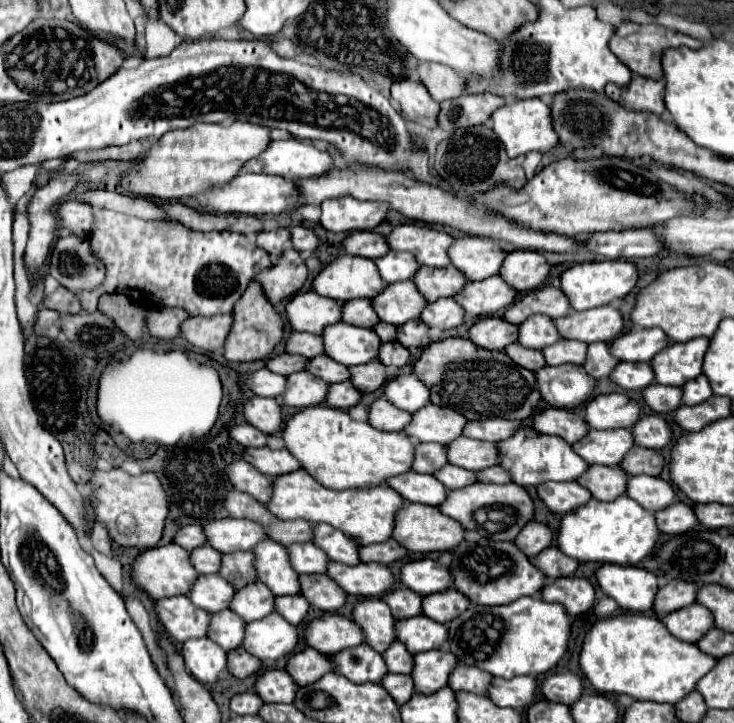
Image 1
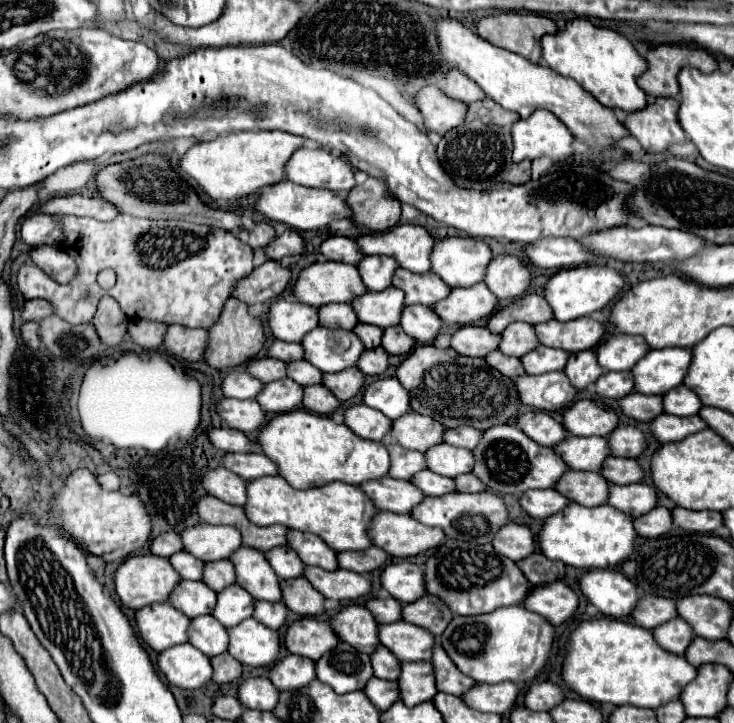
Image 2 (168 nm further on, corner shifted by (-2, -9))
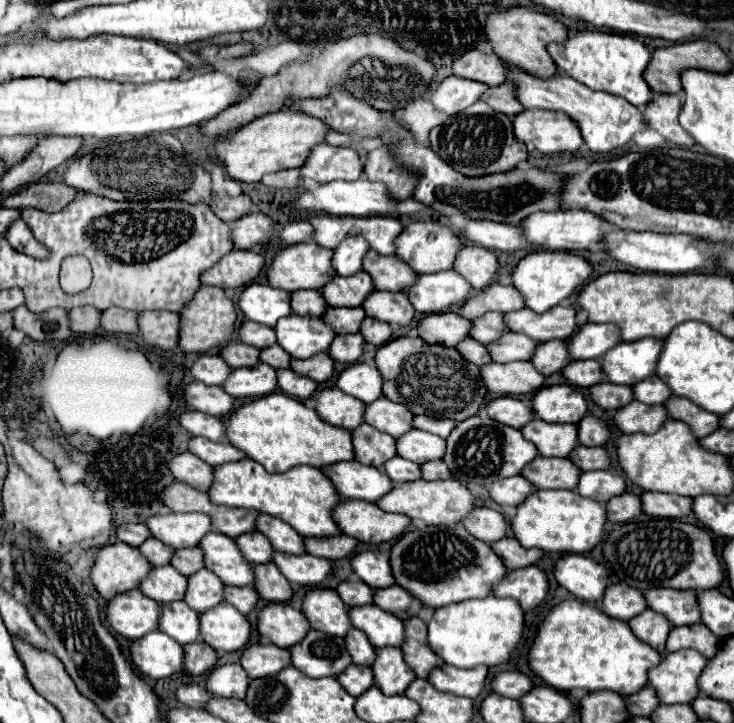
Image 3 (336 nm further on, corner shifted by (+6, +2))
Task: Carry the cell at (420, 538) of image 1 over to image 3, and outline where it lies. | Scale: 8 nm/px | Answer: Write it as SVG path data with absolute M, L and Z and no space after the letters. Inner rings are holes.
M340 501L332 511L334 521L340 525L342 533L356 537L362 543L382 543L398 539L410 519L400 513L386 513L376 503L368 501Z

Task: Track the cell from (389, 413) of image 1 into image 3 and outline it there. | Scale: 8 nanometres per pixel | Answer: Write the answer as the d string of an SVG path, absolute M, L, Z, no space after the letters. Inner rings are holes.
M324 387L316 391L314 401L318 417L330 425L352 431L364 421L364 403L360 403L356 397L342 393L338 387Z

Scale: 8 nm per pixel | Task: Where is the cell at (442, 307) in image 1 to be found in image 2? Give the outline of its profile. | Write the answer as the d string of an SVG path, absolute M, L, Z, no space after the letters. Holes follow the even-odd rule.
M406 306L400 326L420 344L432 344L442 330L442 320L438 320L438 316L434 316L432 308L428 306Z

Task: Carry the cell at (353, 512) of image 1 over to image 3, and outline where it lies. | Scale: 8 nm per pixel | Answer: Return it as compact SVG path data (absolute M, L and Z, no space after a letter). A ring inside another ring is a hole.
M250 459L224 463L214 467L214 481L208 489L208 497L212 497L212 503L216 505L256 509L260 513L280 517L304 537L330 537L340 533L332 519L332 509L338 505L340 495L320 469L312 469L308 465L298 465L296 469L288 469L288 473L268 473L260 463Z

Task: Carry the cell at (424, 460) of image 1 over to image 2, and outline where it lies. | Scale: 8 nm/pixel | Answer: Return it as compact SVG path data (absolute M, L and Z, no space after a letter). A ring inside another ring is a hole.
M398 444L396 446L388 446L388 450L390 450L390 458L392 458L392 466L390 466L390 476L392 478L412 480L412 476L416 472L426 470L422 452L406 450L406 448L398 446Z

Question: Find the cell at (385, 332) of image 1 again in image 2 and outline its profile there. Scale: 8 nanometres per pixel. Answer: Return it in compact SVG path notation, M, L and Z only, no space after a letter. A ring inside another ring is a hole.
M368 324L356 326L354 332L356 332L356 336L360 336L360 340L364 340L366 348L380 346L380 340L382 340L382 334L384 334L384 330L380 330L376 326L368 326Z

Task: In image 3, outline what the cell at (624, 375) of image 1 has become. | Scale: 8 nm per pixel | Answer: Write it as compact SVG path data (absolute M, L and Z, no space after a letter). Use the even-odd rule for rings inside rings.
M594 359L572 361L560 373L568 383L572 383L576 387L590 387L590 385L604 381L604 373L600 369L600 363L594 361Z

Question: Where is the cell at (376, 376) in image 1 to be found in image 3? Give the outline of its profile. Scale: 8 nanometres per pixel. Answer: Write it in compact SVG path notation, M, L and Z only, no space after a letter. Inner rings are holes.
M316 353L316 357L308 359L292 359L290 367L296 373L314 379L316 383L326 383L334 373L334 361L330 359L328 353Z

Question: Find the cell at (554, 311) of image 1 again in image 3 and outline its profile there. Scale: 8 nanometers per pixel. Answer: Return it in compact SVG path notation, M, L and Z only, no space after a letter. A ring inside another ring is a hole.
M488 285L488 289L472 293L472 297L460 307L462 317L466 319L476 319L488 311L498 311L498 313L510 313L518 311L524 307L522 295L514 287L504 287L504 285Z

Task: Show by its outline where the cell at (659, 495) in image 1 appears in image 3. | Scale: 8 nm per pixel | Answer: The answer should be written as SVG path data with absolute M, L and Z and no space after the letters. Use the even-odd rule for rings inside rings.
M588 471L578 479L576 493L582 497L592 497L598 503L606 503L614 495L622 495L626 491L626 483L622 475L614 475L612 471Z

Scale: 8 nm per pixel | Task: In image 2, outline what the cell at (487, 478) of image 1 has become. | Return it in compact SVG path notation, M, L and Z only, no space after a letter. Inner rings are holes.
M462 474L462 476L456 476L456 488L458 492L484 492L484 482L480 482L478 476L472 476L472 474Z

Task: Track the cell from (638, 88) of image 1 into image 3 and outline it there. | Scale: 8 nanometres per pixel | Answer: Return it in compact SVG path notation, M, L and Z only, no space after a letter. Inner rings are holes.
M660 95L644 107L644 117L652 129L656 129L666 141L678 147L692 147L694 139L680 127L678 113L682 109L682 97Z

